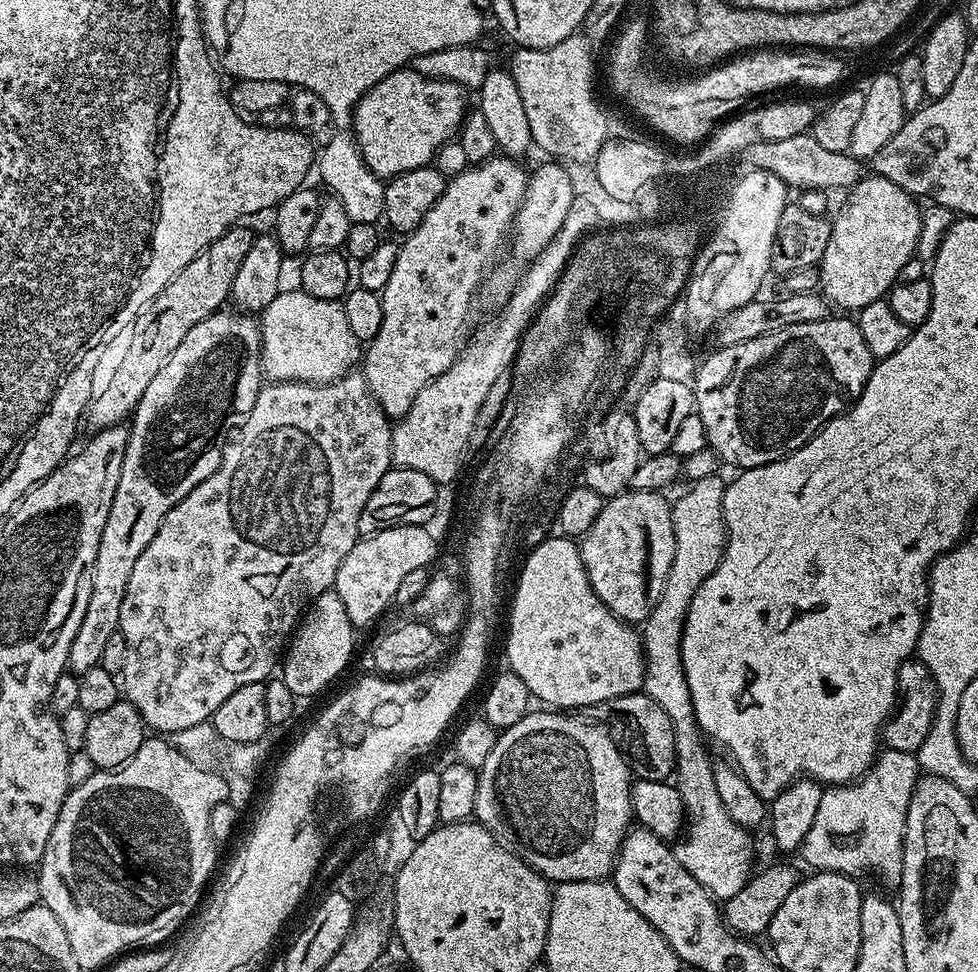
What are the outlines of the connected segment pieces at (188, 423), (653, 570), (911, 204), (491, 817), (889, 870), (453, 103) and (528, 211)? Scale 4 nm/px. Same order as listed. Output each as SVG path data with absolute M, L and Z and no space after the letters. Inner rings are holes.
M221 310L210 318L198 322L190 329L190 334L182 338L178 350L170 354L166 366L154 374L146 394L138 402L136 411L130 417L126 458L122 458L122 478L118 478L118 490L110 506L110 518L102 530L102 542L98 542L98 558L94 562L94 574L90 586L90 602L86 602L86 615L82 617L82 626L70 642L68 668L79 674L99 665L102 649L109 638L120 630L120 611L122 598L126 598L126 582L130 582L130 573L138 554L150 546L150 538L158 534L160 519L194 486L198 486L220 465L221 441L216 441L220 427L227 420L243 418L254 410L254 402L262 387L262 369L260 367L260 321L255 315L239 310Z
M629 490L620 493L618 496L611 497L605 503L604 508L598 514L598 518L594 522L594 526L590 526L588 533L579 541L580 557L586 566L586 574L590 578L590 586L594 586L594 594L598 594L598 598L611 610L619 620L625 624L633 626L643 625L648 616L652 613L652 605L656 603L656 599L662 594L664 582L670 574L670 566L674 562L674 526L672 525L672 504L667 500L664 492L637 492Z
M875 174L865 175L852 185L845 196L848 197L845 198L840 213L834 216L834 227L830 230L830 242L826 242L824 257L821 258L818 265L820 269L819 291L831 307L832 304L836 307L833 309L859 310L870 306L870 302L885 299L892 285L897 283L902 266L906 266L906 262L910 262L917 255L922 208L917 197L894 186L894 182Z
M540 710L544 712L529 711L527 716L522 717L514 726L503 729L496 737L494 750L490 750L490 758L478 770L478 794L474 794L475 823L492 835L504 848L515 852L517 856L531 866L535 872L540 873L549 882L563 882L565 880L603 880L611 877L612 869L616 866L616 856L620 853L620 847L624 841L624 833L633 823L632 814L632 786L634 777L632 769L628 767L628 761L620 747L612 740L608 729L599 724L589 724L583 718L565 714L560 710Z
M886 748L859 780L825 789L814 823L798 850L809 869L851 876L872 872L892 888L899 887L906 810L921 772L915 753Z
M411 68L395 71L376 83L353 109L352 132L368 168L386 180L429 165L442 145L449 143L459 133L460 124L468 112L465 95L466 90L458 83L426 78Z
M560 162L548 163L552 164L540 164L536 173L531 173L524 200L512 223L510 248L512 244L513 254L523 262L530 262L539 252L546 250L550 238L554 238L554 234L558 234L558 229L562 227L570 206L578 199L578 192L572 185L572 176L564 169L567 167Z

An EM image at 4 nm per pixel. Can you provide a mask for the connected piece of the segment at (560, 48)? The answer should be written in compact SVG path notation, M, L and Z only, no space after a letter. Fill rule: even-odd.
M577 34L566 38L562 42L558 42L558 46L550 46L549 48L521 48L515 49L516 53L512 56L512 65L510 71L514 82L518 86L518 94L522 94L522 107L526 109L526 122L530 122L530 134L532 135L533 145L538 149L541 148L544 152L549 152L549 157L555 158L560 162L569 162L574 164L588 164L590 165L597 159L602 150L604 141L609 139L610 132L608 132L608 116L600 109L600 104L596 101L596 92L592 89L592 48L593 46L583 35Z

